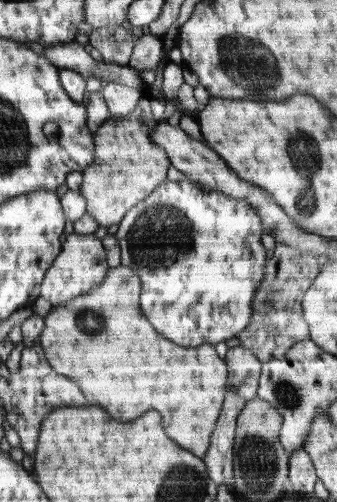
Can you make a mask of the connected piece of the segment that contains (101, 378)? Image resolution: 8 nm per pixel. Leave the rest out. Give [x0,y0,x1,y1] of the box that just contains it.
[37,266,229,458]

